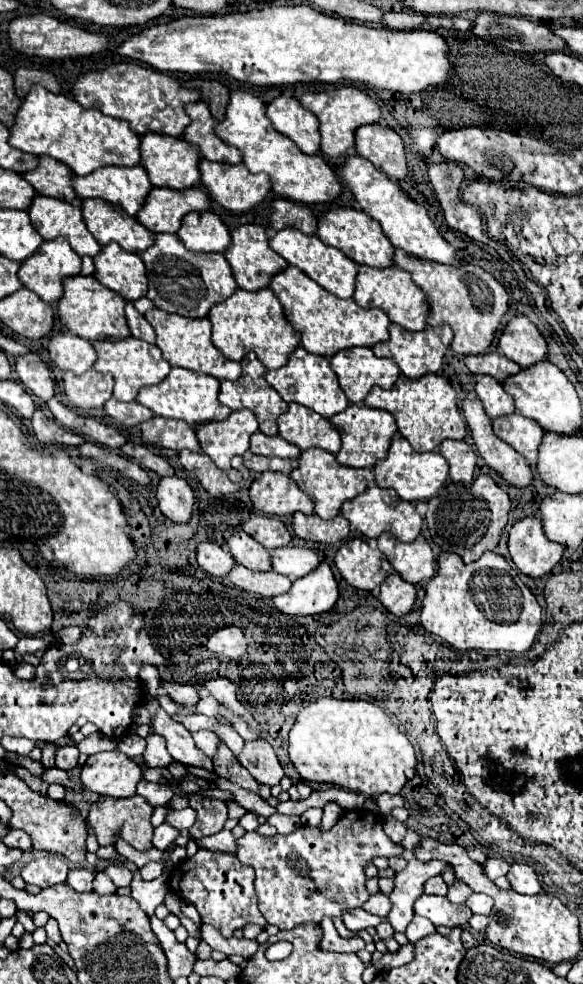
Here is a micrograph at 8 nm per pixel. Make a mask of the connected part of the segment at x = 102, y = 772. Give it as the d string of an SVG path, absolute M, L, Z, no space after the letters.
M119 750L93 754L81 768L83 786L101 796L133 796L135 786L141 782L141 778L141 766Z

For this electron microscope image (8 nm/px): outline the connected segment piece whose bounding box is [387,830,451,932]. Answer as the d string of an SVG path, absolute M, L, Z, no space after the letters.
M409 830L405 838L401 840L401 846L405 848L401 858L407 860L407 866L397 872L395 876L395 888L389 896L391 900L391 912L387 916L387 922L393 926L395 932L405 932L409 922L413 920L413 904L423 894L423 884L431 878L441 874L445 868L451 868L449 864L443 864L439 860L431 862L419 862L413 856L415 842L419 842L419 834Z

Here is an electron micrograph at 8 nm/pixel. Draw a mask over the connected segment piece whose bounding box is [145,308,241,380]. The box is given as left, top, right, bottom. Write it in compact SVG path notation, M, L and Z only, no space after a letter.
M159 308L149 310L145 314L145 318L155 328L157 346L161 348L165 360L171 366L187 368L193 372L205 372L205 374L215 376L217 380L235 380L241 376L241 364L223 358L221 350L215 348L215 344L211 342L211 322L207 318L203 318L203 320L183 318L177 314L167 314L165 310L159 310Z

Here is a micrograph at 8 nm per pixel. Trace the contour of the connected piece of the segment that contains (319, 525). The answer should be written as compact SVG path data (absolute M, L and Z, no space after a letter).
M293 514L293 532L297 538L323 542L323 544L337 544L349 536L349 522L339 516L333 520L323 520L317 514Z

